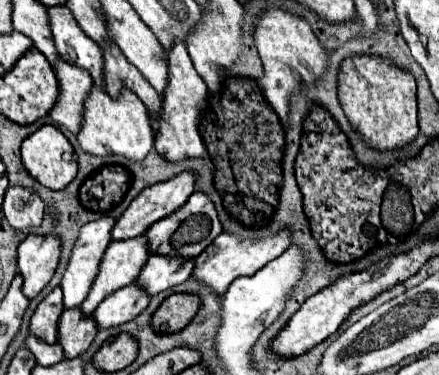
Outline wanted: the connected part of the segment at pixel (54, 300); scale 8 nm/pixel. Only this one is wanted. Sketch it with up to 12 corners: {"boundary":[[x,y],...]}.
{"boundary":[[54,288],[30,318],[30,334],[54,344],[62,292]]}

